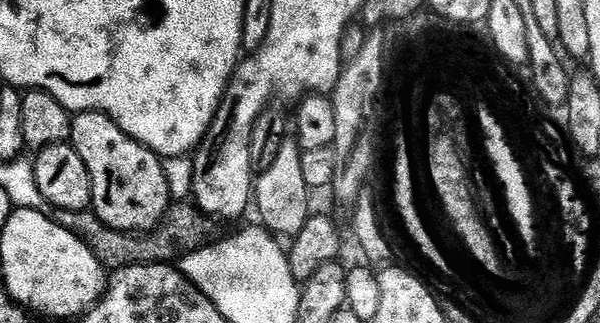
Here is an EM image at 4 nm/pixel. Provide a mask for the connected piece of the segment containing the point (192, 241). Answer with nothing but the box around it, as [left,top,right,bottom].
[51,202,219,269]

